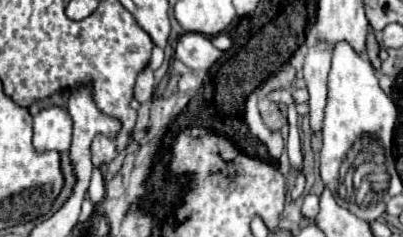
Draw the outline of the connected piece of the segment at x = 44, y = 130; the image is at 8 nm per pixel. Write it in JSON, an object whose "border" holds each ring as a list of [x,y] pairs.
{"border":[[[48,108],[34,116],[34,138],[36,152],[66,152],[72,142],[72,120],[64,108]]]}

